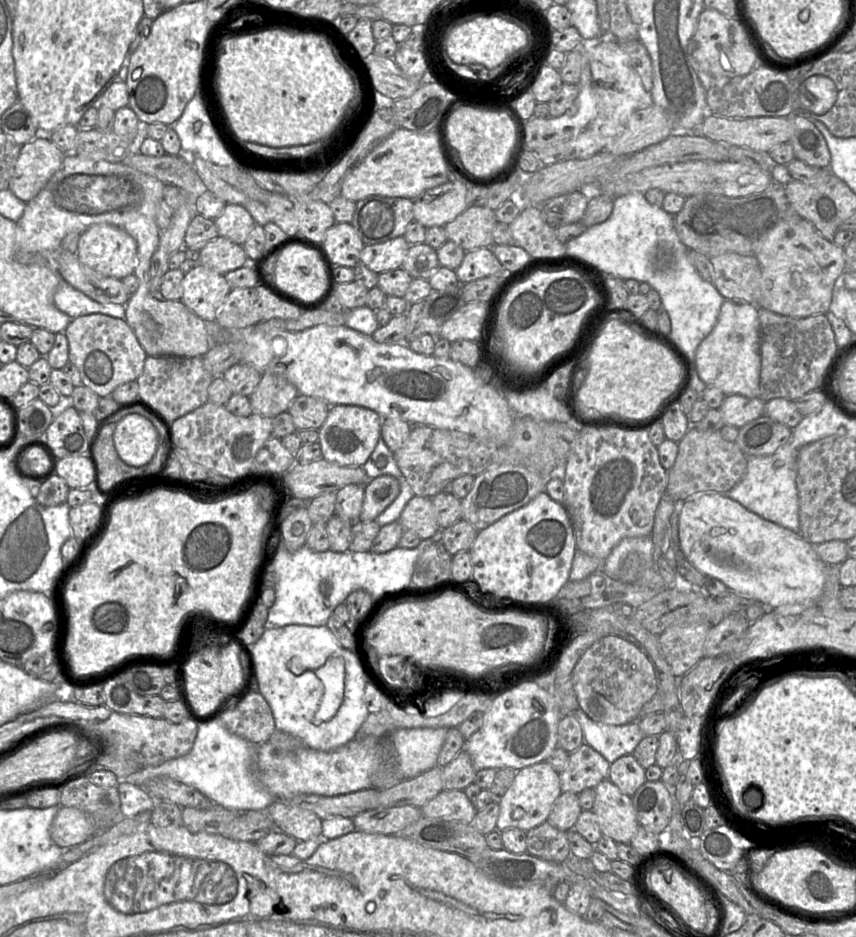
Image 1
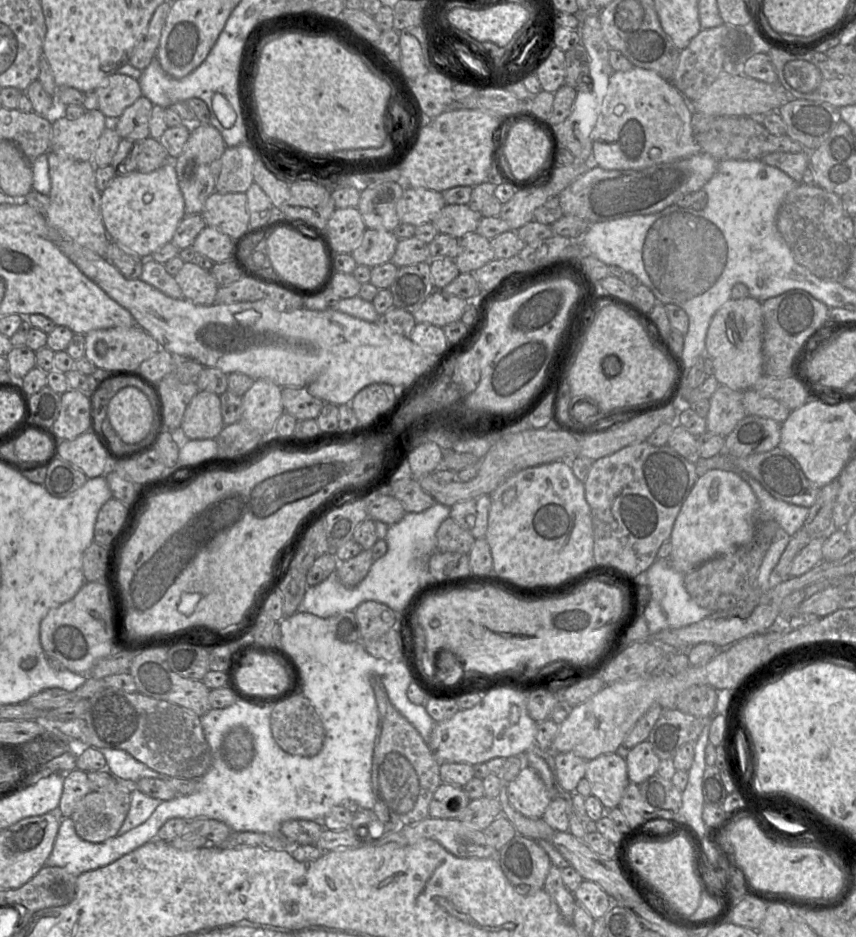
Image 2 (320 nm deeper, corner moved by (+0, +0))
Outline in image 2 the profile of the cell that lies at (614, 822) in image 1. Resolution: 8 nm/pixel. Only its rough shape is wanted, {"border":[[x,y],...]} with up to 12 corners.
{"border":[[617,753],[587,761],[591,795],[619,807],[630,783]]}

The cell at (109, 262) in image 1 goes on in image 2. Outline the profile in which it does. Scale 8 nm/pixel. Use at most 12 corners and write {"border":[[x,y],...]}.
{"border":[[174,161],[101,193],[111,241],[142,259],[186,216]]}

